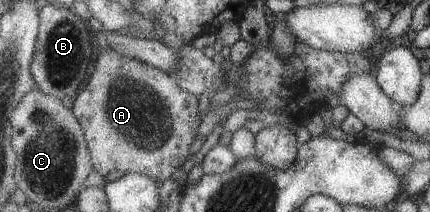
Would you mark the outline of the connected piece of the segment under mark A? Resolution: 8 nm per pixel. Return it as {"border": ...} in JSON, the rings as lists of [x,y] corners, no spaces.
{"border":[[[104,45],[91,79],[78,92],[72,106],[73,113],[84,127],[94,168],[103,178],[118,170],[124,175],[146,172],[161,182],[170,178],[178,168],[187,168],[190,146],[202,126],[198,108],[198,96],[182,88],[169,73],[137,58],[124,56],[108,45]]]}

